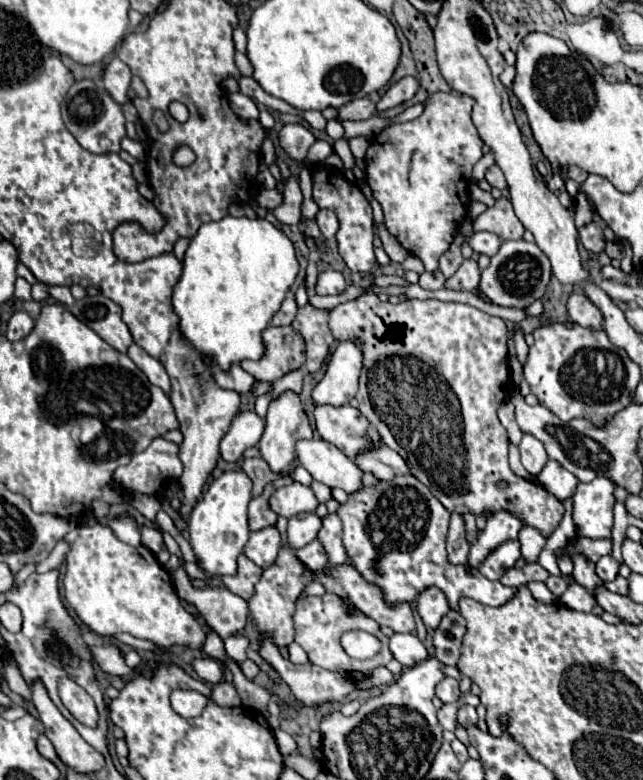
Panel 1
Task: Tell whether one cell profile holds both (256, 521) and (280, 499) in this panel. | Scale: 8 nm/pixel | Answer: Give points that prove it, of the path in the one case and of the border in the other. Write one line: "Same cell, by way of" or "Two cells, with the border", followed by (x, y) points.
Two cells, with the border (275, 489), (273, 493), (270, 493), (269, 501), (267, 503), (269, 505), (270, 511), (275, 512), (275, 514), (277, 514), (278, 516)

